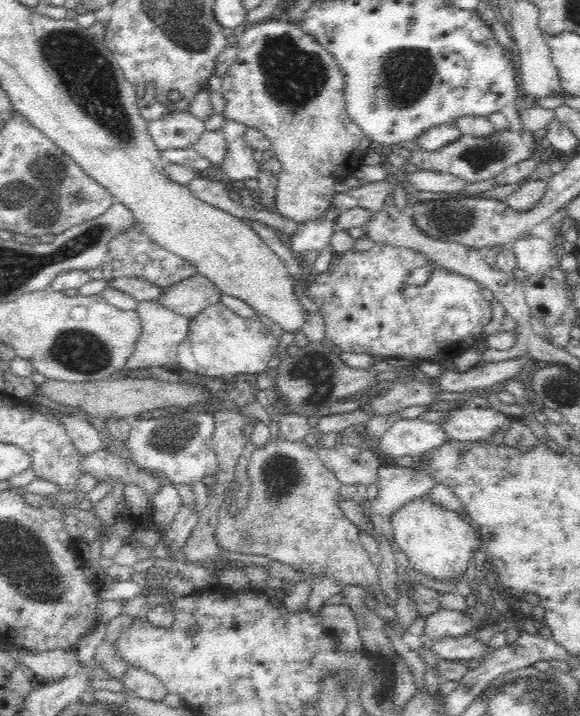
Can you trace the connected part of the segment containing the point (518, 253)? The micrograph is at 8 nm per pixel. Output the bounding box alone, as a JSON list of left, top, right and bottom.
[513,236,552,275]

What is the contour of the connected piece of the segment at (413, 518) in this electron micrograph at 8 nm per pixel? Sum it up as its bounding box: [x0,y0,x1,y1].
[391,494,482,582]

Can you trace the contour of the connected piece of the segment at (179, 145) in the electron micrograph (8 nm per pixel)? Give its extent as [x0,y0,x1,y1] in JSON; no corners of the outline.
[147,111,207,152]

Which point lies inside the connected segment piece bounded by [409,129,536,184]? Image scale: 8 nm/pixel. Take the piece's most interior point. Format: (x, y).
(471, 158)

